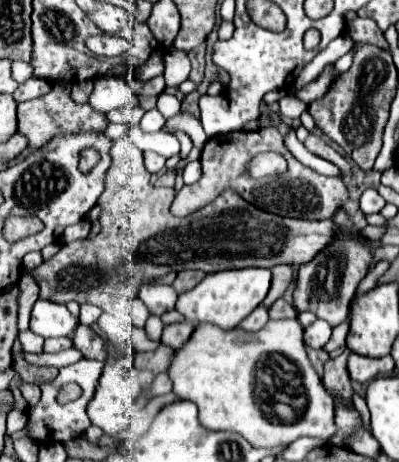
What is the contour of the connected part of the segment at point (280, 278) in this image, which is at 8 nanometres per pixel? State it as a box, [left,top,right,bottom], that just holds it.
[262,265,294,307]

